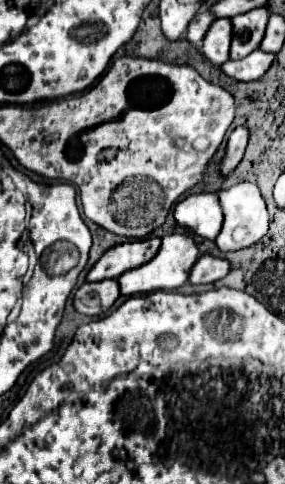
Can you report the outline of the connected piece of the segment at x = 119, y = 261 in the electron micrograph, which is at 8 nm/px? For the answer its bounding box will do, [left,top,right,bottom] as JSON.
[86,237,160,281]

